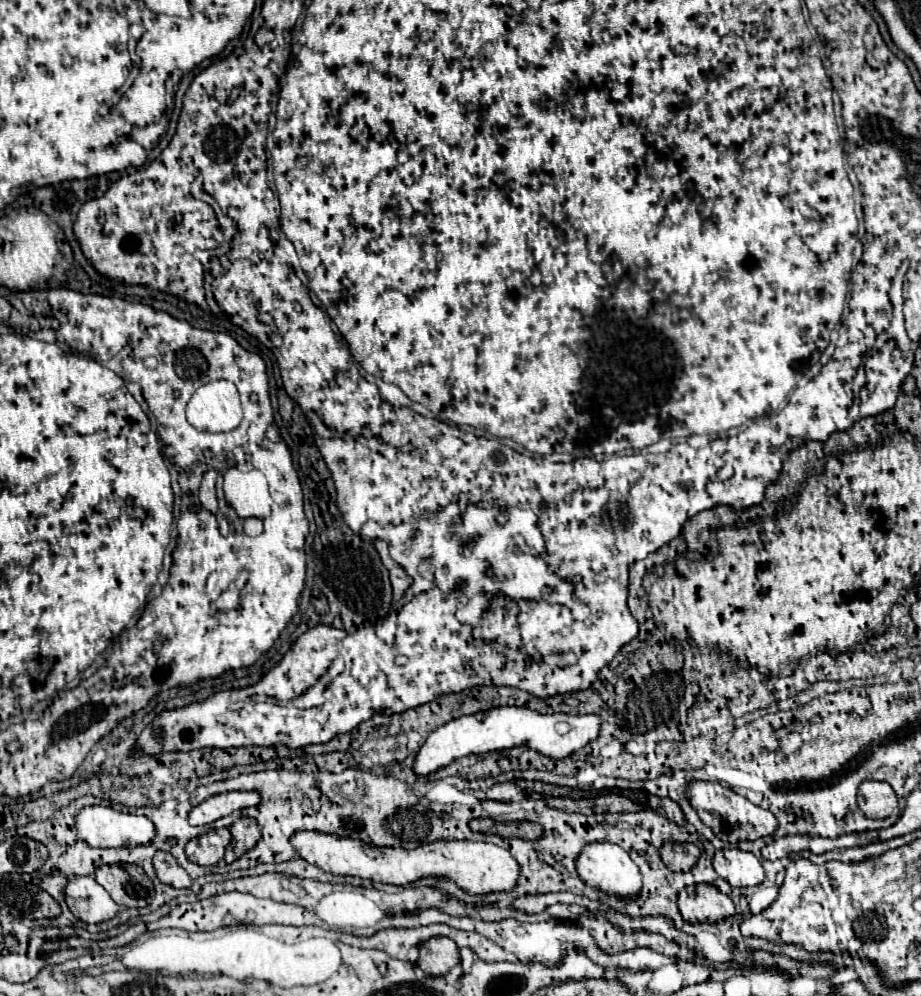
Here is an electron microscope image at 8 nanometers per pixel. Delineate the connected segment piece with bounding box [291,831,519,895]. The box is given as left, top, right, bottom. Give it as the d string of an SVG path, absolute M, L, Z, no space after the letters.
M299 831L291 839L299 857L333 875L351 875L375 883L409 885L425 877L449 877L469 895L485 895L497 891L511 891L519 879L519 863L503 847L483 841L435 841L415 851L371 847L357 839L341 839L335 835Z

